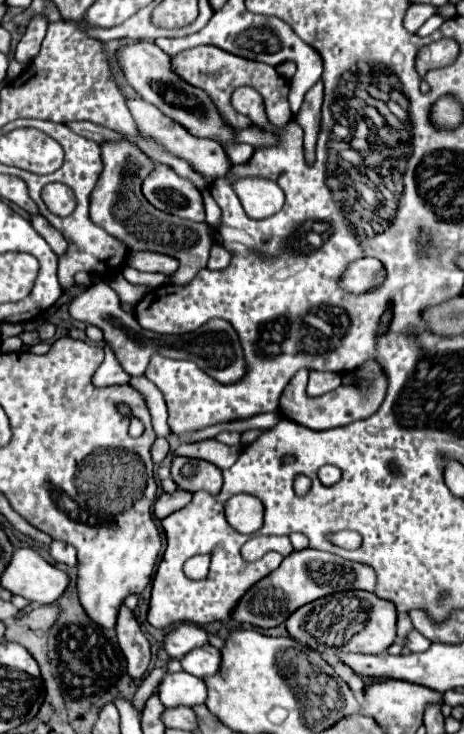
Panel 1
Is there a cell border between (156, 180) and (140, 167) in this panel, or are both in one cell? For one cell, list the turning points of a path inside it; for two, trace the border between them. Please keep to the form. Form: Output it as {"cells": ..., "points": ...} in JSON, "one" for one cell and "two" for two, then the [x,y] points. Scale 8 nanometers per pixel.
{"cells":"two","points":[[157,163],[157,166],[151,169],[150,174],[142,182],[141,191],[144,198],[154,208],[162,212],[194,222],[205,221]]}

